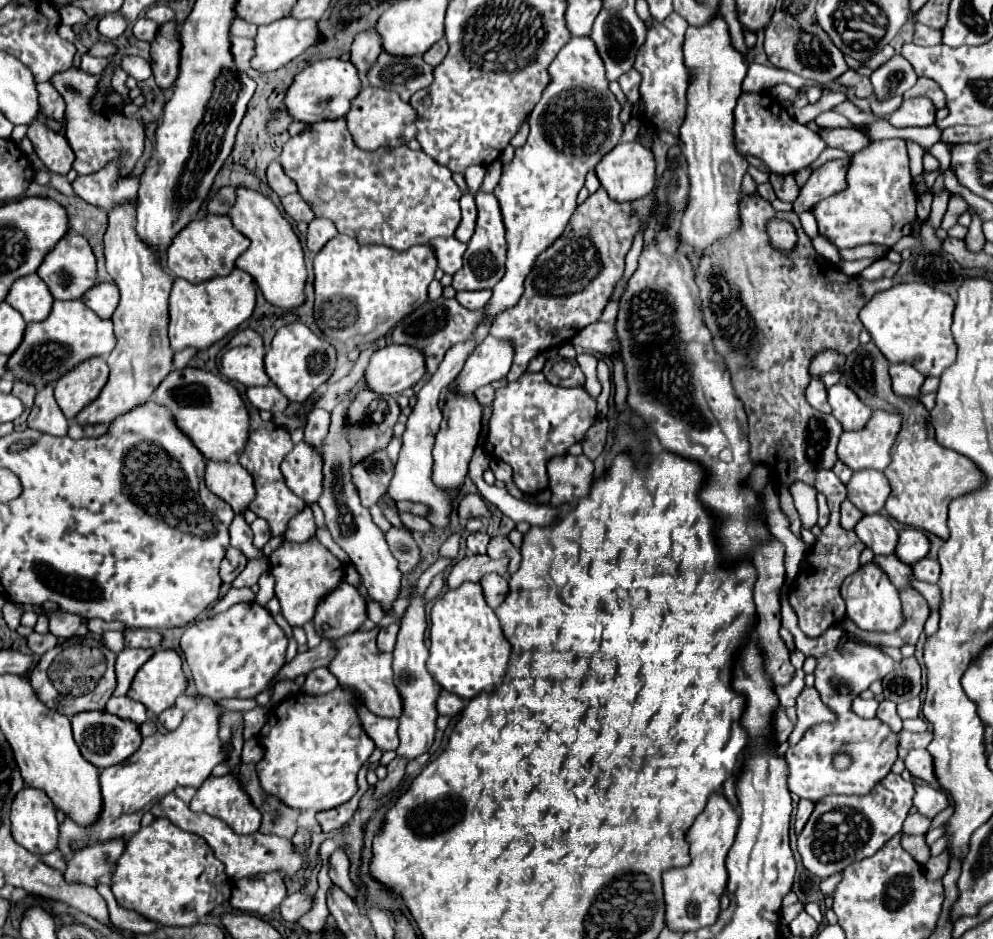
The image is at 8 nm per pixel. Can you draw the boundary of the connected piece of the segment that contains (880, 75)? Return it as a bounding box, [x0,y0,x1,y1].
[870,52,918,100]

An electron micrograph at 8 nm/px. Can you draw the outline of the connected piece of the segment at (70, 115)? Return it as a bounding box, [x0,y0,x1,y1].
[52,68,144,174]

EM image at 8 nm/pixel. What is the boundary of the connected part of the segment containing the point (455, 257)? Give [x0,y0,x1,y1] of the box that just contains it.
[432,238,466,274]

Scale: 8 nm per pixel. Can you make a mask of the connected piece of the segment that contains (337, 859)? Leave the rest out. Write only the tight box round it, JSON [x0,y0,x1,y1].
[328,848,356,896]

